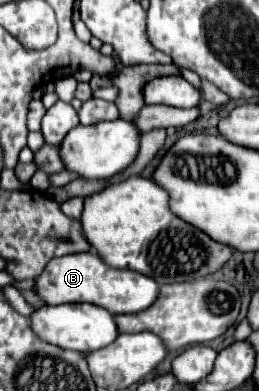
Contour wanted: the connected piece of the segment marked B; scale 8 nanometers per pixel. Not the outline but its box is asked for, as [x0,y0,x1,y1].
[37,252,159,314]

